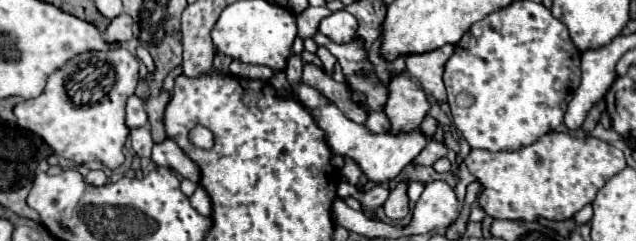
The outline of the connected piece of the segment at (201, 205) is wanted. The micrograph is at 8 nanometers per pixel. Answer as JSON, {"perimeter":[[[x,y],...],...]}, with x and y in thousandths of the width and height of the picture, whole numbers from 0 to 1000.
{"perimeter":[[[313,768],[310,793],[300,809],[300,851],[303,851],[303,867],[307,867],[310,884],[316,884],[316,892],[322,892],[322,900],[332,892],[332,826],[329,826],[325,793],[322,793],[316,768]]]}

